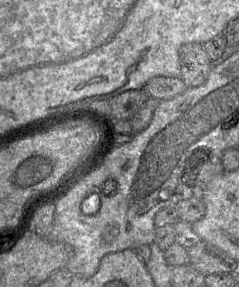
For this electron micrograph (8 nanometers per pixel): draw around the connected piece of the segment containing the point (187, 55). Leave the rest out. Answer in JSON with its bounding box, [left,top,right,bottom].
[179,43,213,87]

